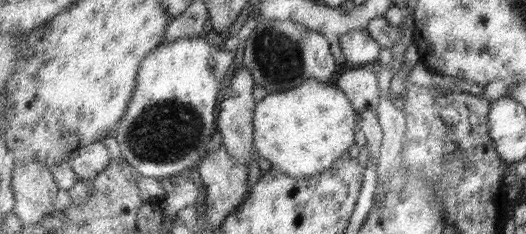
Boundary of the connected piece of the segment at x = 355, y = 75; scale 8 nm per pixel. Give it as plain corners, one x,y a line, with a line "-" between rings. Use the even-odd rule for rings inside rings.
353,66
339,75
336,85
345,91
358,111
374,110
379,105
379,80
377,68

